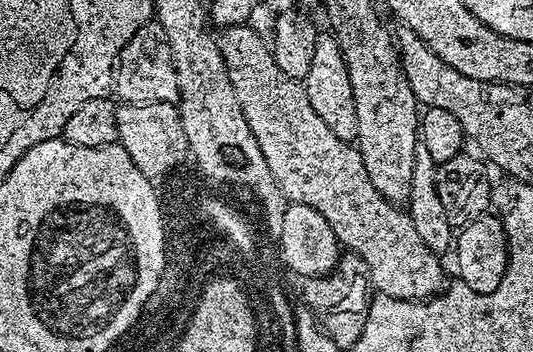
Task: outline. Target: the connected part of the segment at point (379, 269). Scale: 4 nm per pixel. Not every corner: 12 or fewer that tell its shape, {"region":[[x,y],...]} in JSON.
{"region":[[225,63],[285,198],[314,207],[377,294],[441,292],[441,258],[370,183],[303,84]]}

